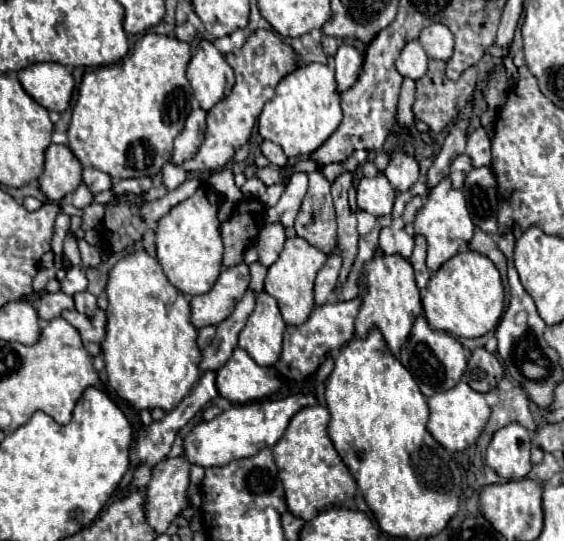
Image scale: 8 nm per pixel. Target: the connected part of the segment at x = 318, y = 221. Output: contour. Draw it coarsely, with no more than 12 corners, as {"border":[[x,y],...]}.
{"border":[[321,170],[295,218],[295,232],[325,254],[337,246],[331,182]]}

